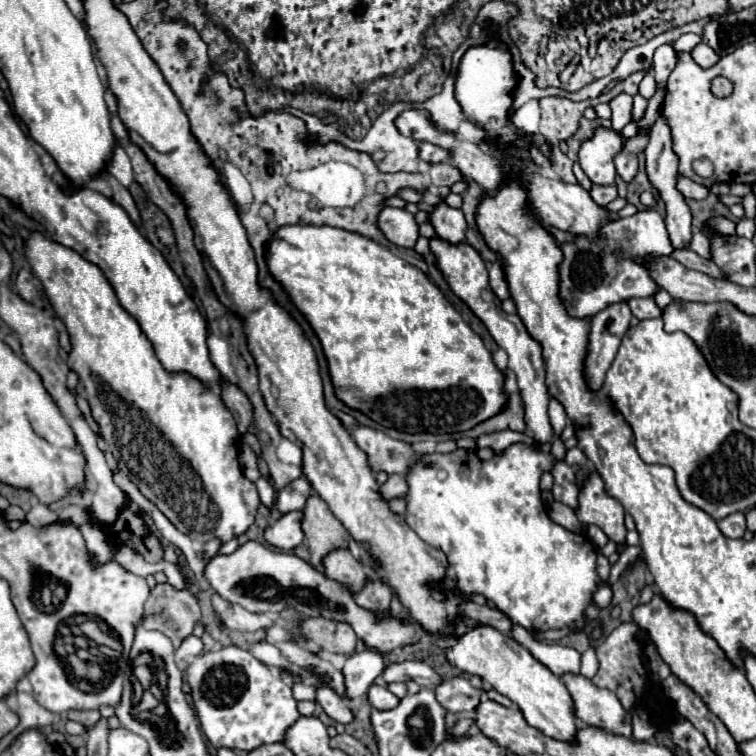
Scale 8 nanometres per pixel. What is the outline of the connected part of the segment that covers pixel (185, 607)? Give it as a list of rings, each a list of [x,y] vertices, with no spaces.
[[[169,582],[157,584],[145,604],[143,626],[147,630],[159,630],[167,634],[175,648],[193,634],[193,628],[201,622],[201,608],[195,596],[183,588],[175,590]]]

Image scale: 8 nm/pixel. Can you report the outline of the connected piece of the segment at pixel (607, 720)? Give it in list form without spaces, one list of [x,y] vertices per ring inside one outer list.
[[[571,672],[561,674],[561,682],[567,686],[573,698],[575,716],[581,722],[605,728],[613,734],[631,736],[631,724],[625,720],[625,710],[621,708],[617,696],[613,696],[613,692],[597,688],[591,678]]]

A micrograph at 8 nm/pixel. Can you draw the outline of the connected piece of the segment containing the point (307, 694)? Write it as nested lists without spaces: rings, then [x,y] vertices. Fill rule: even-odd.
[[[297,682],[297,684],[293,684],[293,696],[297,700],[313,700],[315,698],[315,692],[313,692],[313,686],[303,684],[303,682]]]

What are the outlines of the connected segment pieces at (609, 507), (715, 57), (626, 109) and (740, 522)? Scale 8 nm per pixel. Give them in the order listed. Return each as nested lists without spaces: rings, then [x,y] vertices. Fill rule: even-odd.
[[[581,466],[577,470],[577,482],[583,484],[579,492],[579,510],[577,518],[583,524],[595,524],[599,526],[609,540],[613,540],[617,546],[625,546],[627,540],[627,528],[623,522],[623,506],[611,498],[605,490],[603,480],[597,472],[593,472],[591,466]]]
[[[697,44],[697,46],[693,48],[691,56],[693,56],[693,60],[695,60],[701,68],[711,68],[711,66],[715,66],[715,64],[721,60],[721,56],[719,56],[717,52],[713,52],[713,48],[709,48],[707,44]]]
[[[621,94],[617,98],[613,98],[609,102],[611,110],[613,110],[613,116],[611,116],[611,122],[613,122],[613,130],[623,130],[623,126],[627,126],[631,122],[631,110],[633,110],[633,98],[629,94]]]
[[[735,512],[735,514],[729,514],[727,518],[719,520],[719,530],[729,538],[743,538],[743,534],[745,534],[743,512]]]

